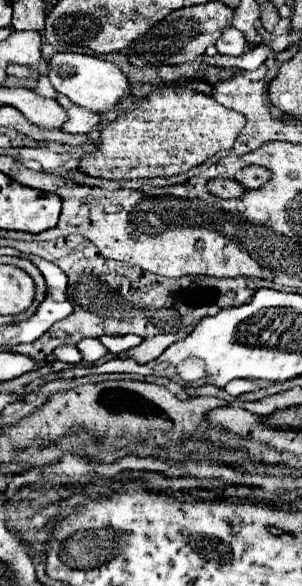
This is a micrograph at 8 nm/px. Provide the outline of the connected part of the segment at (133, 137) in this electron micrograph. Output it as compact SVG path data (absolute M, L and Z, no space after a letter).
M187 85L175 87L155 87L149 97L145 97L137 109L127 115L121 115L117 121L101 129L101 143L95 153L83 155L79 169L91 177L103 179L153 179L153 177L171 177L187 173L189 169L205 163L219 151L229 151L245 127L245 117L227 107L215 107L215 101L209 95L201 95Z

